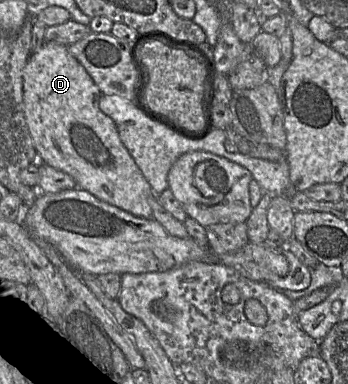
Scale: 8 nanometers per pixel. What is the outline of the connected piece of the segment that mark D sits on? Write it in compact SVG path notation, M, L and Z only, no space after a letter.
M45 42L39 51L30 56L23 70L23 111L37 152L37 160L67 173L74 179L77 188L97 199L133 216L151 219L153 191L122 144L115 123L99 109L98 101L101 95L84 67L69 52L68 46Z

